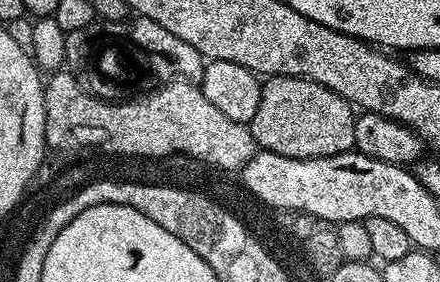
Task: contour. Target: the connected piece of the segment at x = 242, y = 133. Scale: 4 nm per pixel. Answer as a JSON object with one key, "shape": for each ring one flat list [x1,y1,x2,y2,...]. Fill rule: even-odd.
{"shape":[[54,72,45,79,44,82,44,98,47,100,47,113,49,115,49,137,50,142,53,142,54,146,60,147,76,147,86,146,89,143,93,143,93,146,102,145,107,148,113,148,118,151,142,151,142,153,162,153,163,151,169,151,172,153,185,154,187,150,190,150,190,156,211,158,211,160,218,160,222,162,223,166,236,166,242,162,243,158,248,158,251,150,250,138,252,132,250,131,249,125,245,122,237,122,236,120,228,120,228,116,224,116,224,112,218,111,210,101,204,97,204,92,193,82,187,82,185,80,175,80,166,83,165,86,159,86,157,90,147,93,145,96,135,97,133,100,120,100,112,101,110,105,103,106,99,105,98,102,90,102,90,98,86,98,82,91,77,88,78,81,74,79,73,74,69,72]]}

